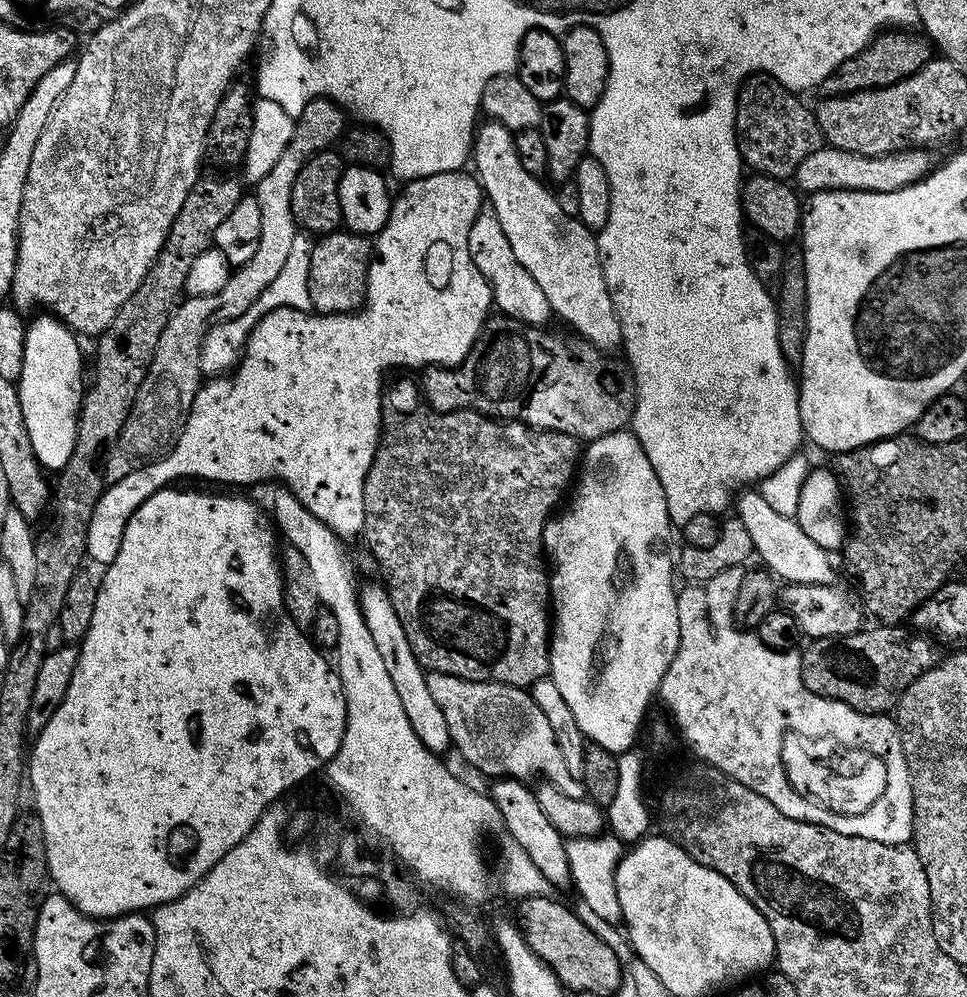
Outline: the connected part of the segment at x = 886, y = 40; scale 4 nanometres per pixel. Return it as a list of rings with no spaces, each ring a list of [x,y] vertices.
[[[884,30],[868,43],[858,54],[846,58],[842,66],[838,66],[825,80],[818,85],[821,97],[849,96],[871,88],[885,88],[894,82],[902,82],[910,74],[914,74],[932,58],[931,43],[923,37],[915,36],[912,30]]]

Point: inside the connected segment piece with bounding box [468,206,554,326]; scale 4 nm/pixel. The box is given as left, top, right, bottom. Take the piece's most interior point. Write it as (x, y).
(518, 296)

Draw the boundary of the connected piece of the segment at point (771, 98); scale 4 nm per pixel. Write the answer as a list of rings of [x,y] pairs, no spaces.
[[[757,74],[744,81],[736,103],[736,141],[741,161],[749,164],[753,173],[788,180],[795,177],[803,160],[825,143],[815,111],[800,100],[773,76]]]

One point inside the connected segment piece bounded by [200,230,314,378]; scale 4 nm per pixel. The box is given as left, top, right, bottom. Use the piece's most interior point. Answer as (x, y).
(223, 344)

